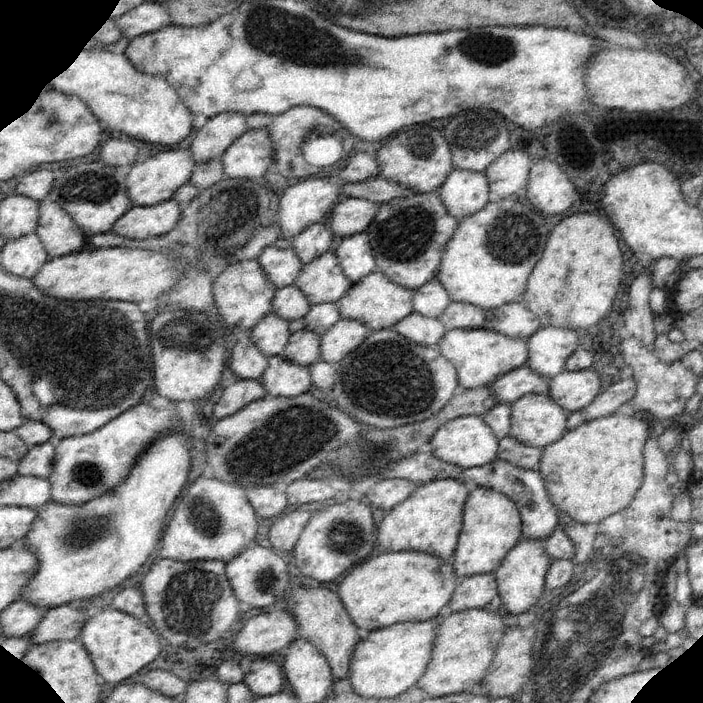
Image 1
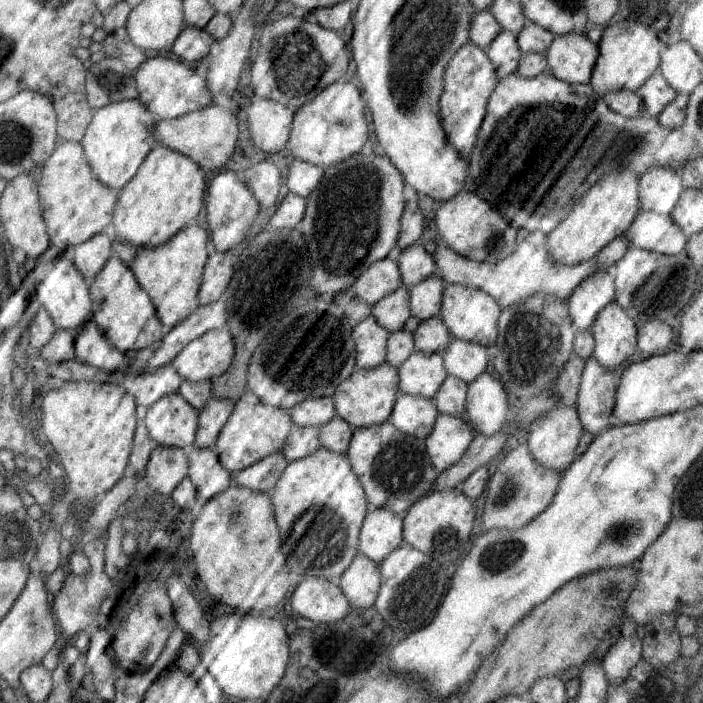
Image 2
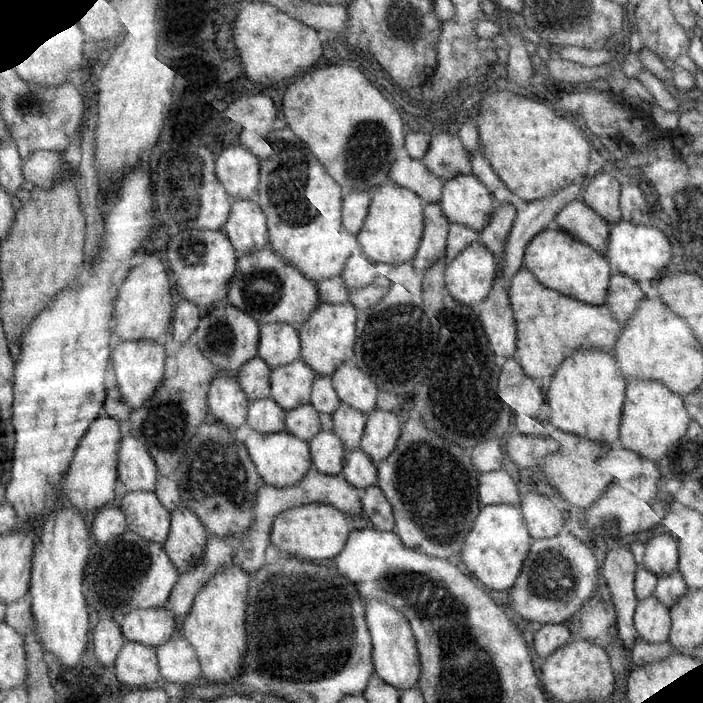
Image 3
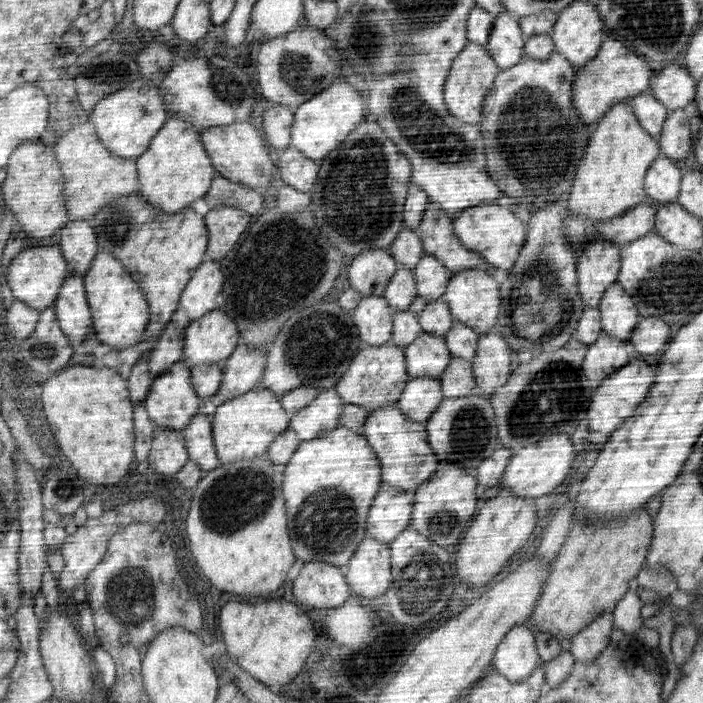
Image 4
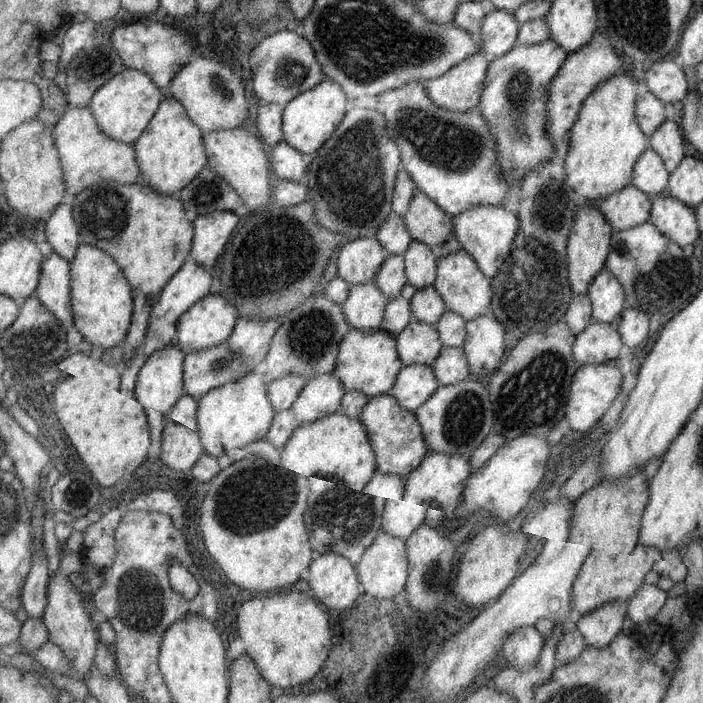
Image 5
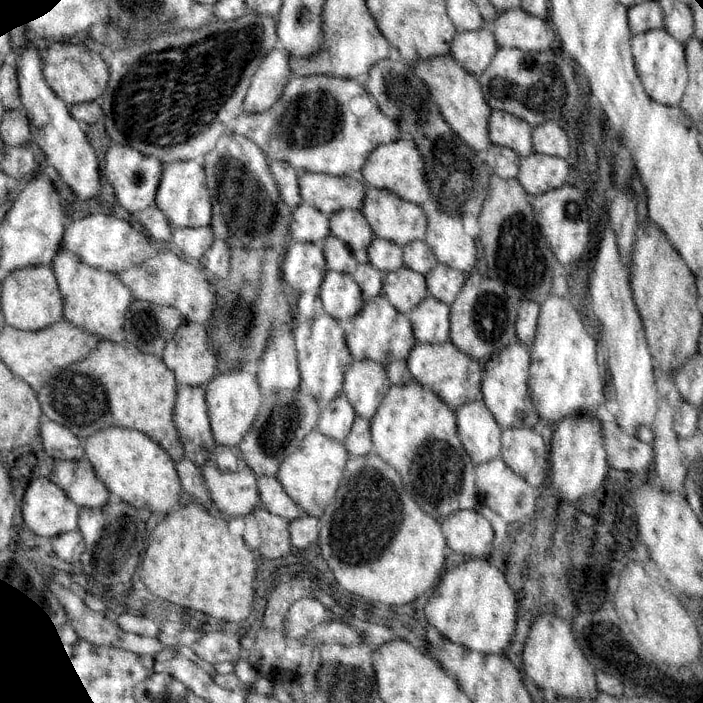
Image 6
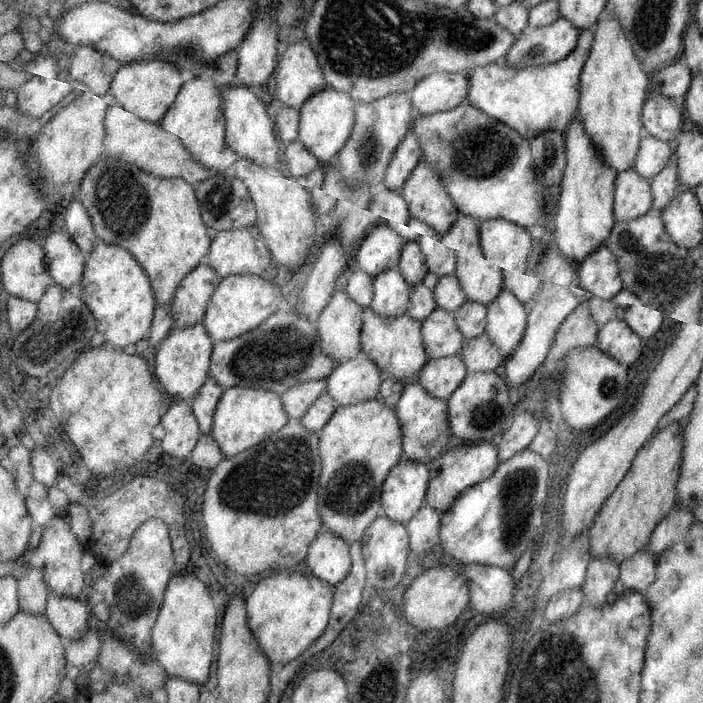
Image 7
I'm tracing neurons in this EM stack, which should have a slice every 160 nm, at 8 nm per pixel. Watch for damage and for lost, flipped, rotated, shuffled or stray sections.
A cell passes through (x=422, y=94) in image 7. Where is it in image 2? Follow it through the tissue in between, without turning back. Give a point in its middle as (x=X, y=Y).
(x=470, y=77)

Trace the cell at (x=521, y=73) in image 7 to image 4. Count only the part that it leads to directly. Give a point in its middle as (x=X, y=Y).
(x=616, y=73)

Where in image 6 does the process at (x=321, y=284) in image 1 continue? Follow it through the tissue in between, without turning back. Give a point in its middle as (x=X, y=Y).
(x=403, y=288)

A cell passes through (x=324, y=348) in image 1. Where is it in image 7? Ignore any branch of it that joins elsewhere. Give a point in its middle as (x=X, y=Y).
(x=391, y=293)

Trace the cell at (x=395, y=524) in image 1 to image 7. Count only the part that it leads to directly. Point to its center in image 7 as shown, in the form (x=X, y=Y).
(x=158, y=221)

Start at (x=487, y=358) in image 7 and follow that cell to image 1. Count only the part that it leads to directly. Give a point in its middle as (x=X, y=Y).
(x=312, y=242)

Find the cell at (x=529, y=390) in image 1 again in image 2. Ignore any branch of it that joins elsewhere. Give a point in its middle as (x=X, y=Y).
(x=212, y=418)

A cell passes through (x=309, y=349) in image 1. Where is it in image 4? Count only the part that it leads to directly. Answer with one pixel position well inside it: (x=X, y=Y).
(x=401, y=290)

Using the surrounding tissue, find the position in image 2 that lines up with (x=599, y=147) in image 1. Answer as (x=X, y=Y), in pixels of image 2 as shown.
(x=312, y=670)

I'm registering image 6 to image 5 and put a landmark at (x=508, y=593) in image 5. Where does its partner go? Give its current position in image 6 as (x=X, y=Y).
(x=617, y=435)

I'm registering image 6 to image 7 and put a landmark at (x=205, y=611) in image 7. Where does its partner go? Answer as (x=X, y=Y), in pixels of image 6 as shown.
(x=403, y=647)

